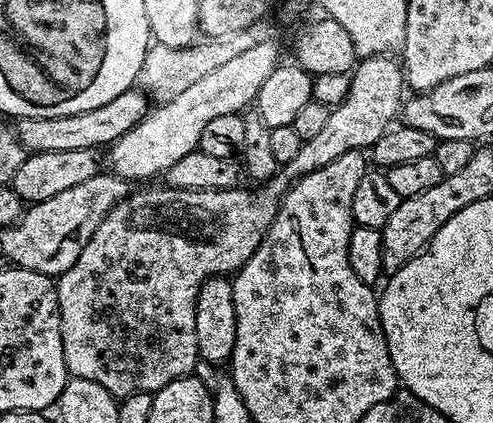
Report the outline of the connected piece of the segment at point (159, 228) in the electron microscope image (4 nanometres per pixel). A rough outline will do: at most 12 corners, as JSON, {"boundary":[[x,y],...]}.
{"boundary":[[362,57],[256,192],[132,191],[55,285],[65,366],[116,398],[200,363],[195,307],[296,180],[370,150],[405,99]]}

